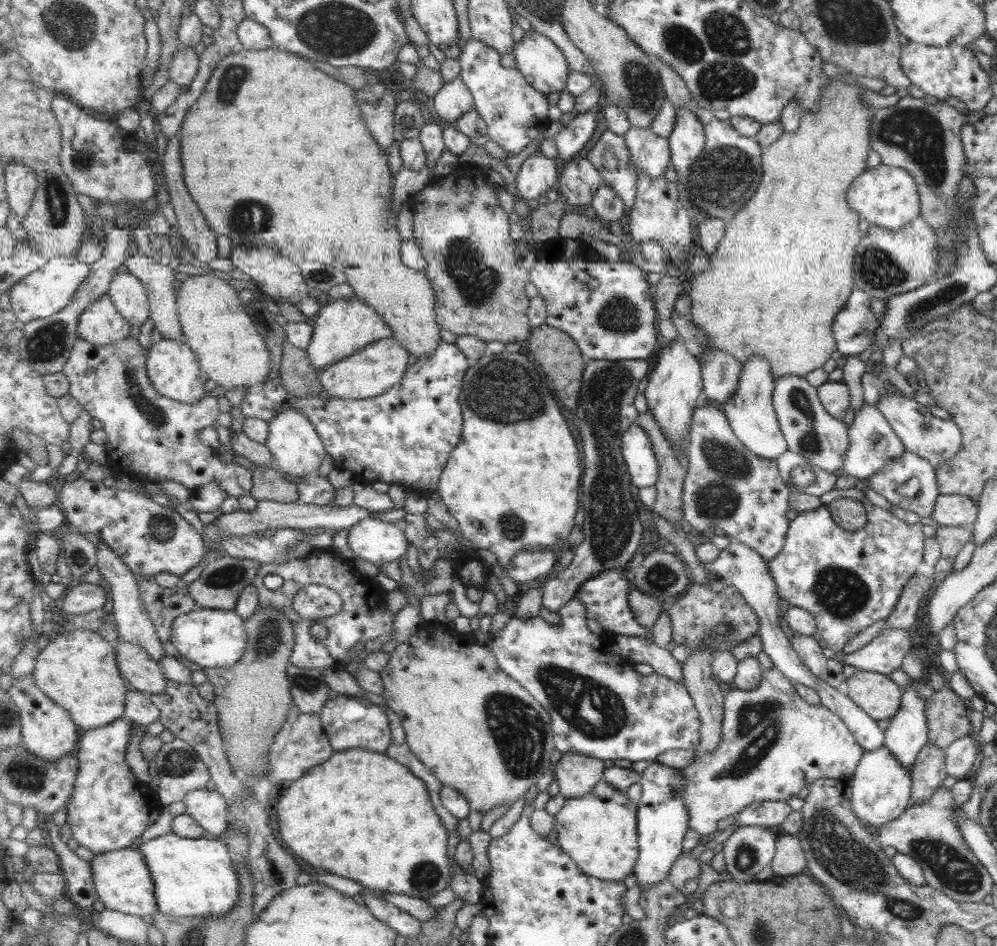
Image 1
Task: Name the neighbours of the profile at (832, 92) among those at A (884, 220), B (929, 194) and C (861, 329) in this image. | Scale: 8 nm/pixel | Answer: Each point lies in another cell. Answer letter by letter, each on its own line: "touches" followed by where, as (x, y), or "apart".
A: touches (844, 195)
B: touches (868, 132)
C: touches (833, 320)

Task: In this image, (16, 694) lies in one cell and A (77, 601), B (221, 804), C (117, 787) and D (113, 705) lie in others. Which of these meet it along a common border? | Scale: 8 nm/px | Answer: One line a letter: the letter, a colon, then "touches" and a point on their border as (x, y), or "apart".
A: apart
B: apart
C: touches (78, 742)
D: touches (56, 702)

